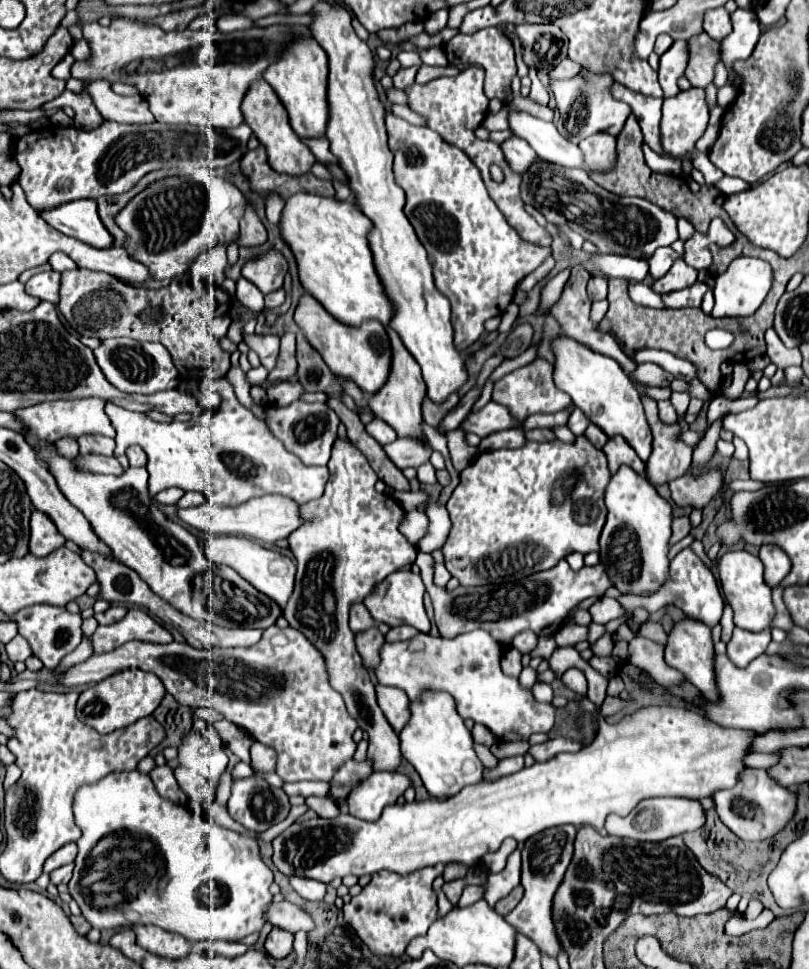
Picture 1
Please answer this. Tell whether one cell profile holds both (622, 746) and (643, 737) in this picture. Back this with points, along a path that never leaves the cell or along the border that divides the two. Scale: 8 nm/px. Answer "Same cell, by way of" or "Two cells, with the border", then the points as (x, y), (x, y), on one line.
Same cell, by way of (633, 749)

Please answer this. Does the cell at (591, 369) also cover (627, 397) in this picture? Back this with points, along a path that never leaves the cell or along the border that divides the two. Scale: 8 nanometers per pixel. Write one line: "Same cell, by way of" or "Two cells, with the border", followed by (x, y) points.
Same cell, by way of (614, 376)

